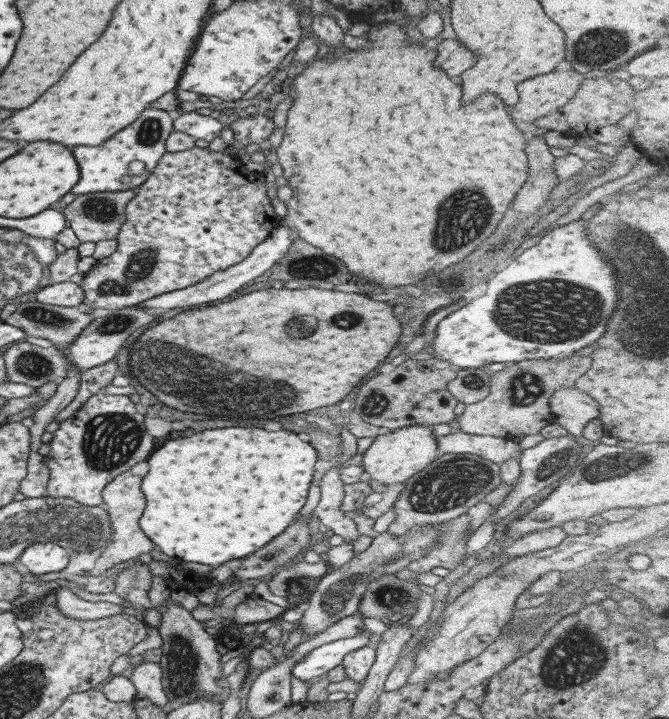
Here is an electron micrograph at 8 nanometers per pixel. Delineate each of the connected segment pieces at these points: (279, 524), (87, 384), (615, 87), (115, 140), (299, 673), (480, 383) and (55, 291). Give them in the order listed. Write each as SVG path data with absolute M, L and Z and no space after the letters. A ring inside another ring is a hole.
M233 426L167 440L147 458L147 464L149 472L141 480L145 508L139 518L139 528L163 554L175 556L179 562L183 560L215 568L227 560L255 552L293 522L307 498L313 478L315 450L285 430L267 432L261 428Z
M115 359L107 361L99 366L93 366L81 373L79 376L79 386L73 400L62 408L54 417L58 423L72 416L90 396L99 392L104 386L109 385L114 375L117 373Z
M612 76L594 80L585 79L585 82L579 86L579 90L575 92L575 96L571 97L563 106L529 124L536 128L545 128L547 131L557 131L563 134L590 135L597 129L616 124L617 120L623 118L633 108L633 92L634 90L626 80Z
M148 106L129 126L119 130L99 146L75 146L73 158L79 164L79 182L71 194L83 195L91 192L123 192L135 189L151 174L152 168L165 152L164 142L172 128L173 114ZM131 162L143 162L143 171L139 175L129 173Z
M366 626L364 628L365 631L359 631L353 636L340 638L310 650L305 659L293 665L291 675L299 681L311 682L311 678L326 674L328 670L341 664L345 653L369 644L370 632Z
M487 365L456 371L455 378L447 384L447 390L464 405L477 403L488 395L491 371Z
M76 278L65 282L46 285L37 289L30 296L41 304L50 304L60 307L77 307L81 305L84 294Z

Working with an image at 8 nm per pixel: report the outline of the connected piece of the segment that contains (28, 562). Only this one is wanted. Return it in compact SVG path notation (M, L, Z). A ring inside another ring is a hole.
M46 541L27 546L20 554L19 567L32 575L64 571L69 560L69 550Z

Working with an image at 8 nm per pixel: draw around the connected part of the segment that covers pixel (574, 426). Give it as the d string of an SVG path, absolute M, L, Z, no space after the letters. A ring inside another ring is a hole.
M574 386L558 388L548 400L553 421L560 424L569 434L579 437L583 426L598 418L600 406L589 394Z

